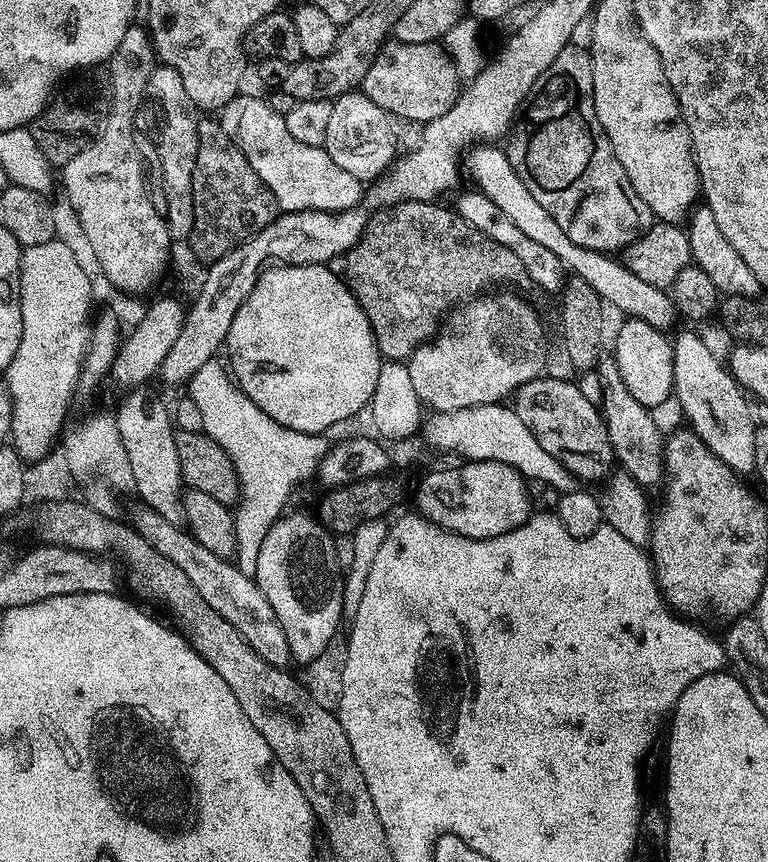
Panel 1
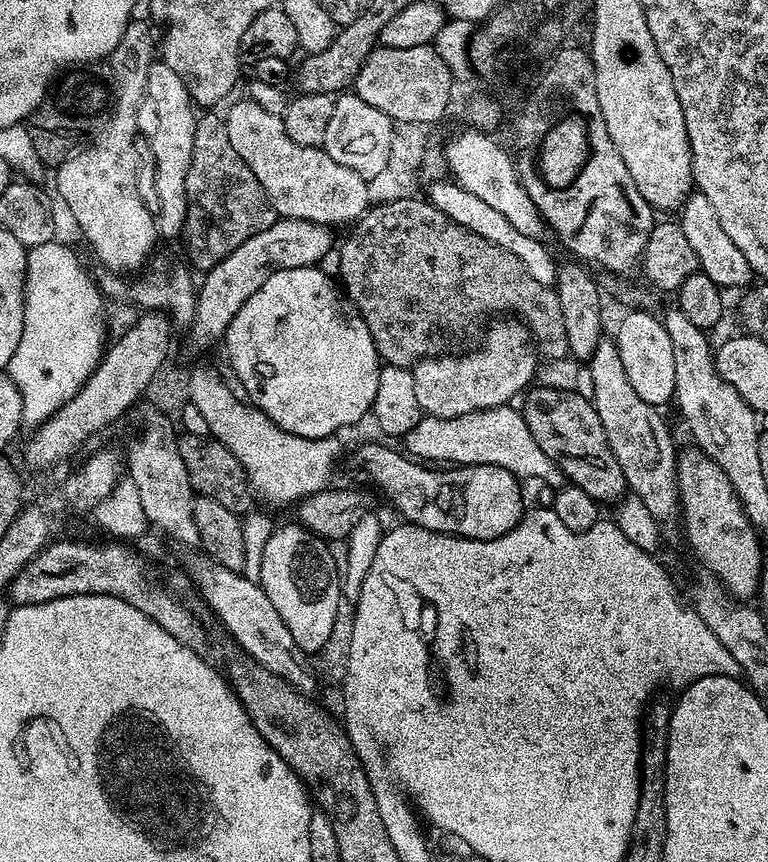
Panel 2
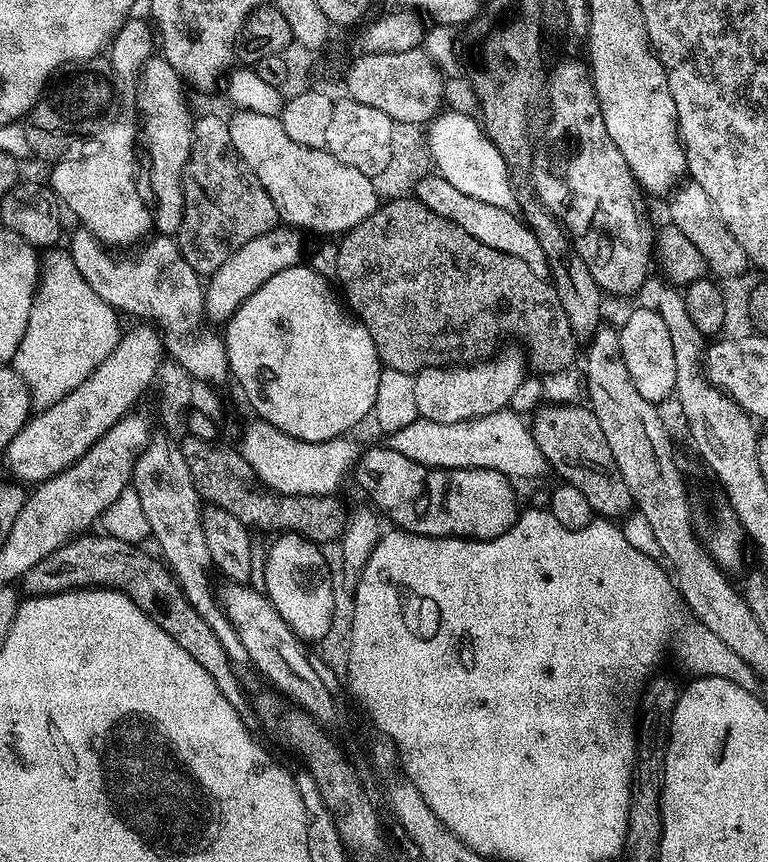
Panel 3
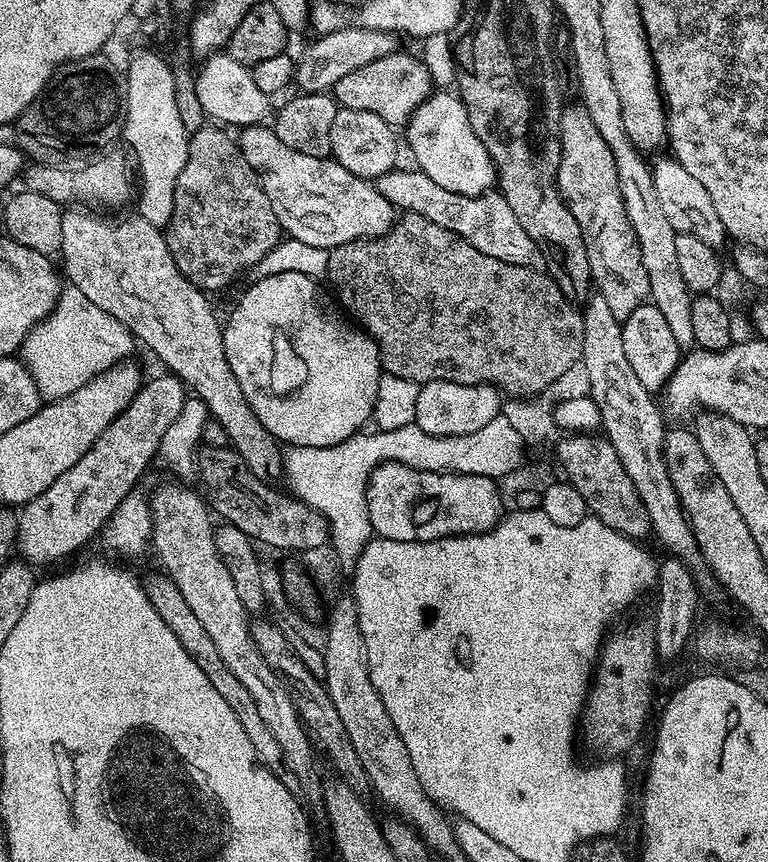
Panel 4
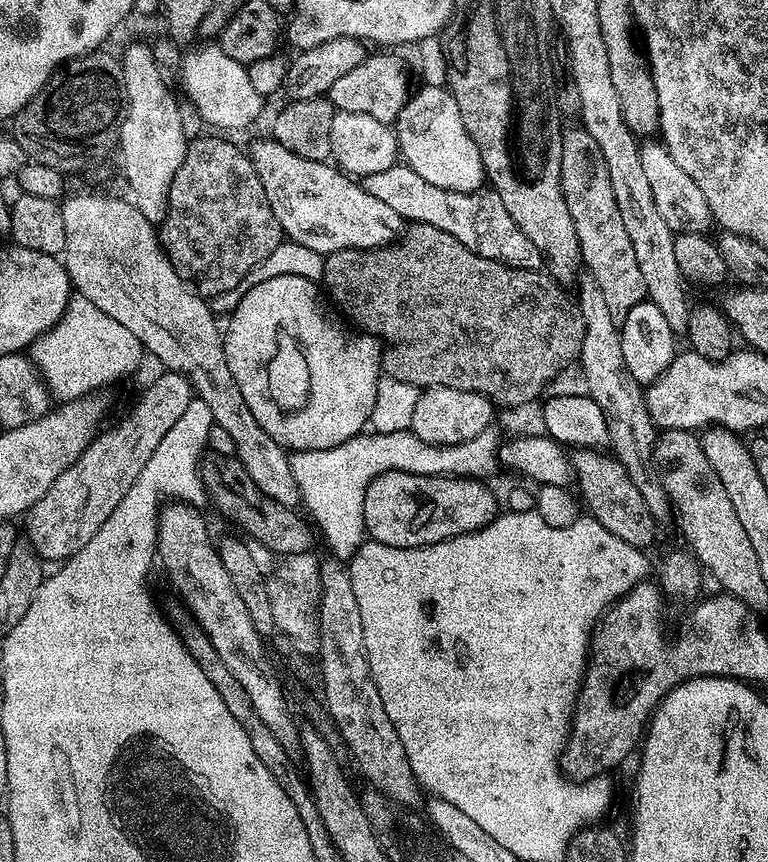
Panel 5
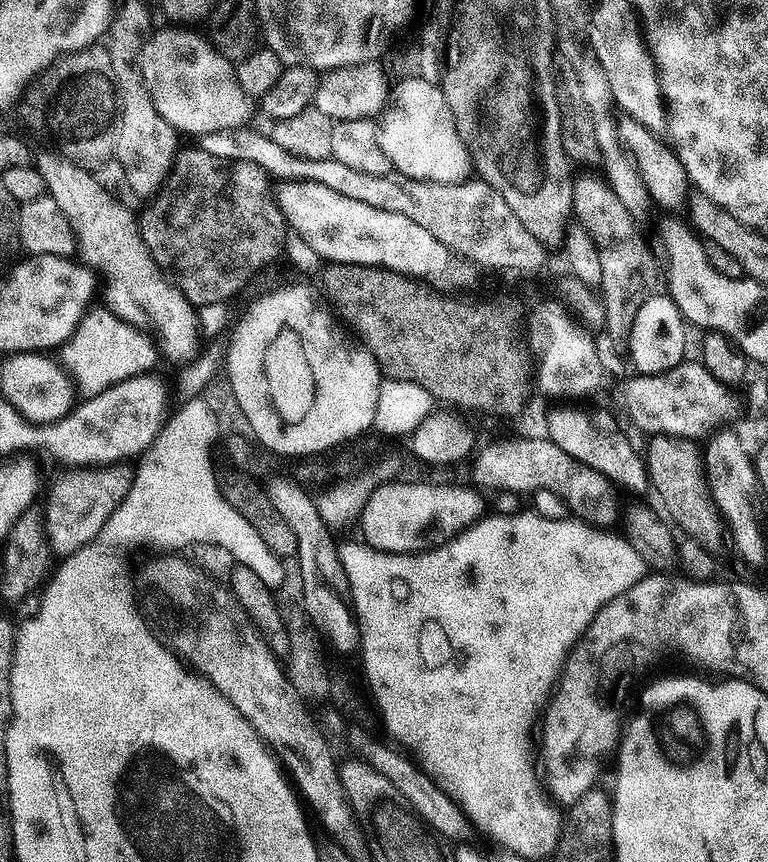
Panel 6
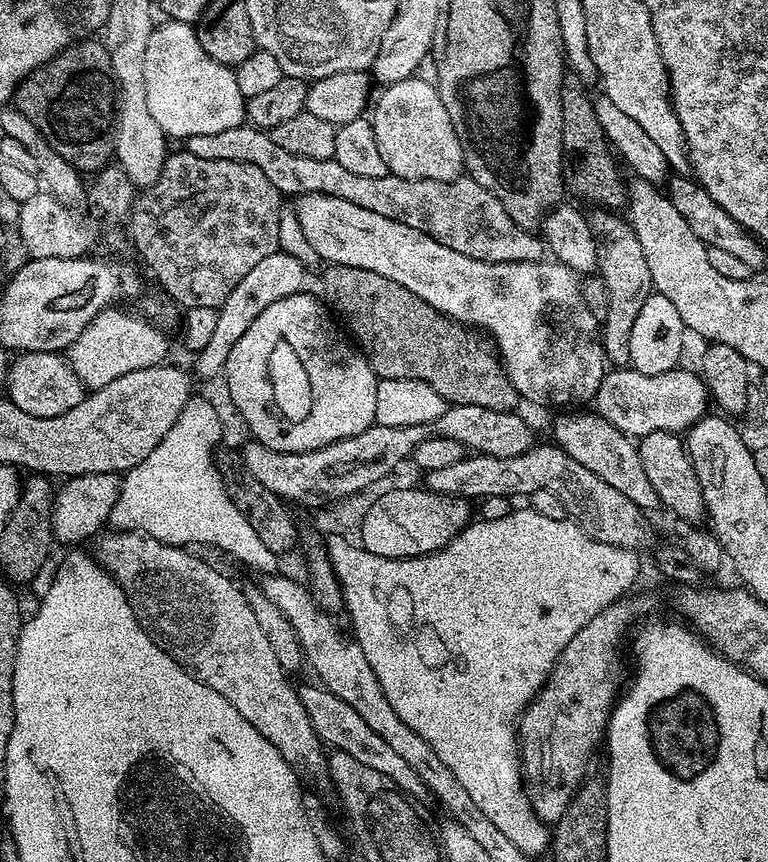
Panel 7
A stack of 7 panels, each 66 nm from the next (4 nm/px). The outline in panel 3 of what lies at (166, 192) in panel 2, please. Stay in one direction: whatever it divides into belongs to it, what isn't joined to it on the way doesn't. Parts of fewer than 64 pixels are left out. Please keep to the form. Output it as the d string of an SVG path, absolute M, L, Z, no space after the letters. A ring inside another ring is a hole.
M153 54L140 72L136 104L140 107L139 123L142 125L142 144L148 147L148 184L152 187L154 228L161 236L175 237L182 226L184 191L182 178L184 167L192 149L192 125L194 116L188 113L184 101L186 85L163 55Z

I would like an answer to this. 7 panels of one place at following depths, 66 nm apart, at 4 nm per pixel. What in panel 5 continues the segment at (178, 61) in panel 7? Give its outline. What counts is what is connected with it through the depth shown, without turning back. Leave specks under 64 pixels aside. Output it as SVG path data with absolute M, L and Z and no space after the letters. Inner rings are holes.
M219 43L204 44L201 48L192 46L187 49L188 53L180 60L180 84L184 87L184 92L188 95L190 103L196 107L196 112L208 124L216 127L213 129L227 132L226 130L240 130L254 123L260 116L260 104L262 97L258 90L250 83L250 74L245 65L234 62L230 54L226 54L220 49Z

